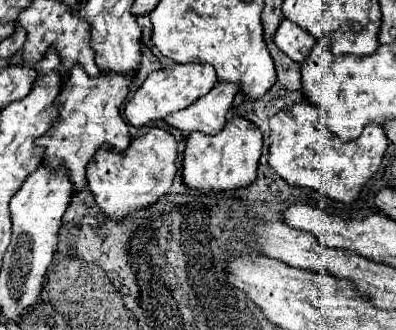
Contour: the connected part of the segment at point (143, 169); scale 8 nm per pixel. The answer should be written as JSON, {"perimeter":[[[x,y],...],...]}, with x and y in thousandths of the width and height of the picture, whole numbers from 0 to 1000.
{"perimeter":[[[386,382],[371,406],[336,418],[311,467],[290,467],[290,455],[250,455],[250,467],[220,497],[220,558],[240,588],[250,630],[280,667],[301,667],[346,630],[386,618],[402,594],[432,576],[447,521],[442,479],[442,418],[417,388]]]}

